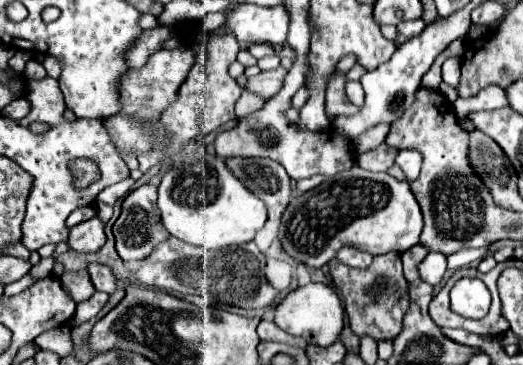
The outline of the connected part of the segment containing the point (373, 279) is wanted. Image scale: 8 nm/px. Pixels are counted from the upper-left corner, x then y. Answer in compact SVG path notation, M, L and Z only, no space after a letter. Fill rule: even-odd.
M397 252L379 254L379 256L375 256L373 264L367 270L355 270L355 268L349 268L343 264L335 264L335 260L331 260L327 266L329 266L329 274L331 274L335 286L339 288L339 292L343 296L351 330L359 338L369 336L377 342L393 340L401 332L401 318L403 318L405 310L409 308L407 280L403 278L399 254ZM377 284L383 284L383 288L377 294L377 298L373 298L369 292Z

